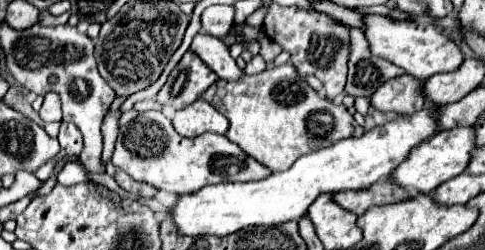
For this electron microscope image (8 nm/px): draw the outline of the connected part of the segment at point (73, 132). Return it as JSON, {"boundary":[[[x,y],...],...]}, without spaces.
{"boundary":[[[62,123],[60,133],[58,133],[58,141],[60,141],[60,161],[70,157],[70,155],[80,155],[82,153],[82,133],[74,123]]]}

